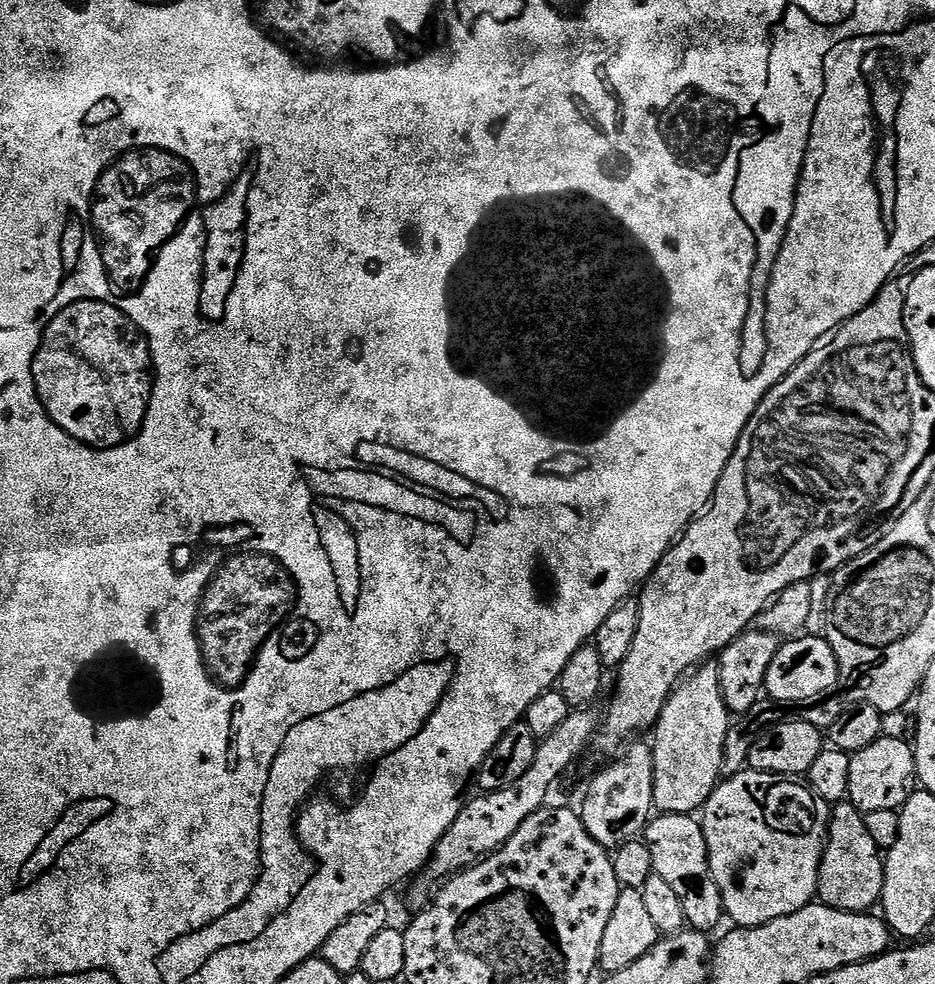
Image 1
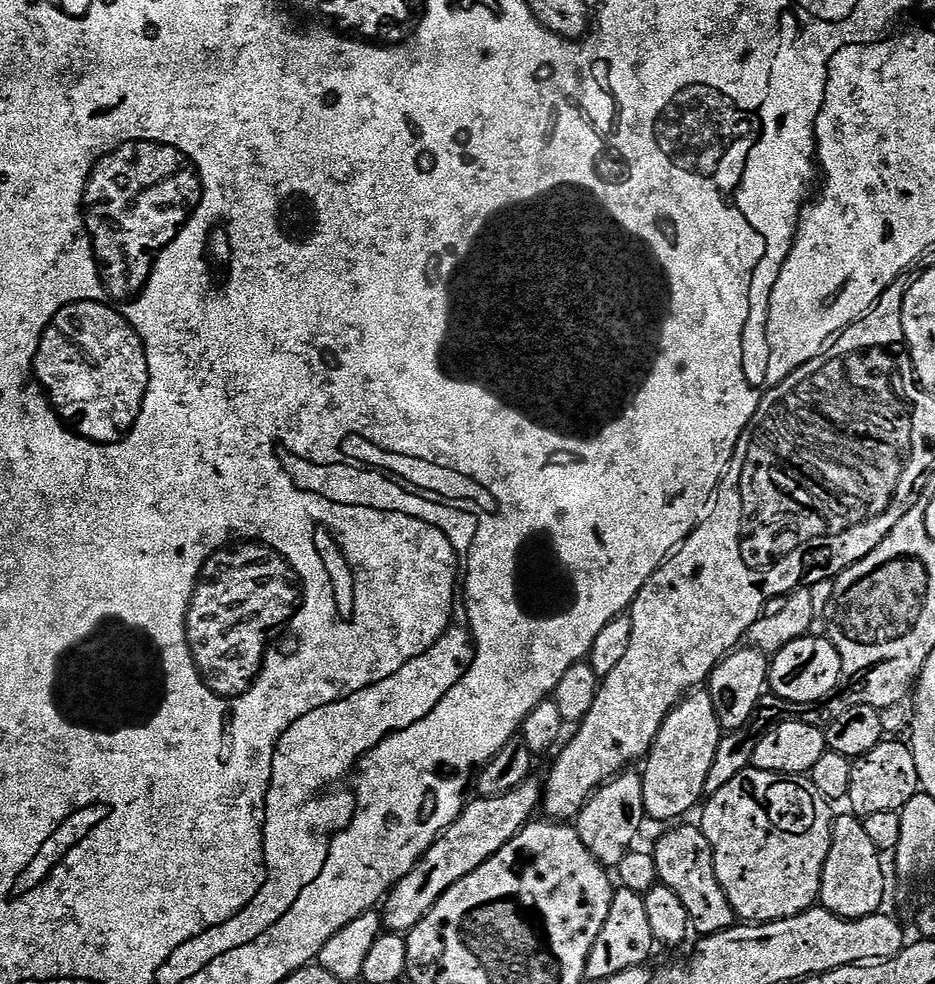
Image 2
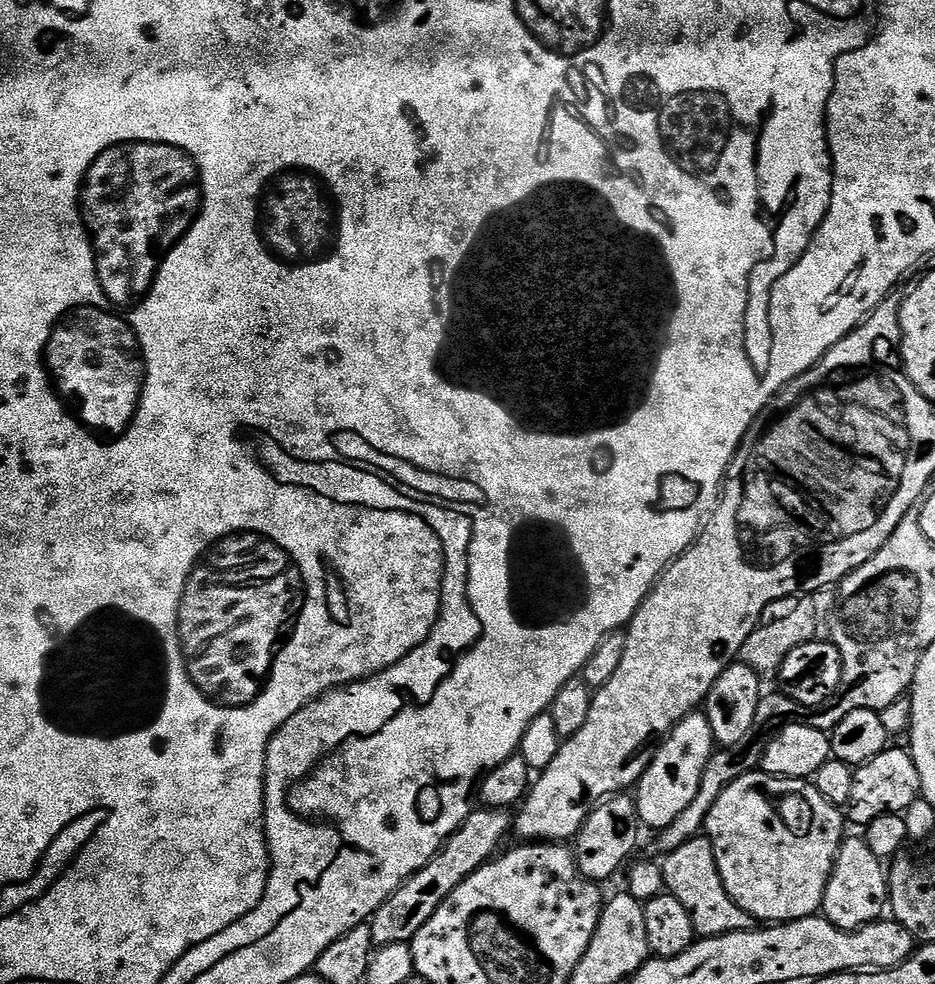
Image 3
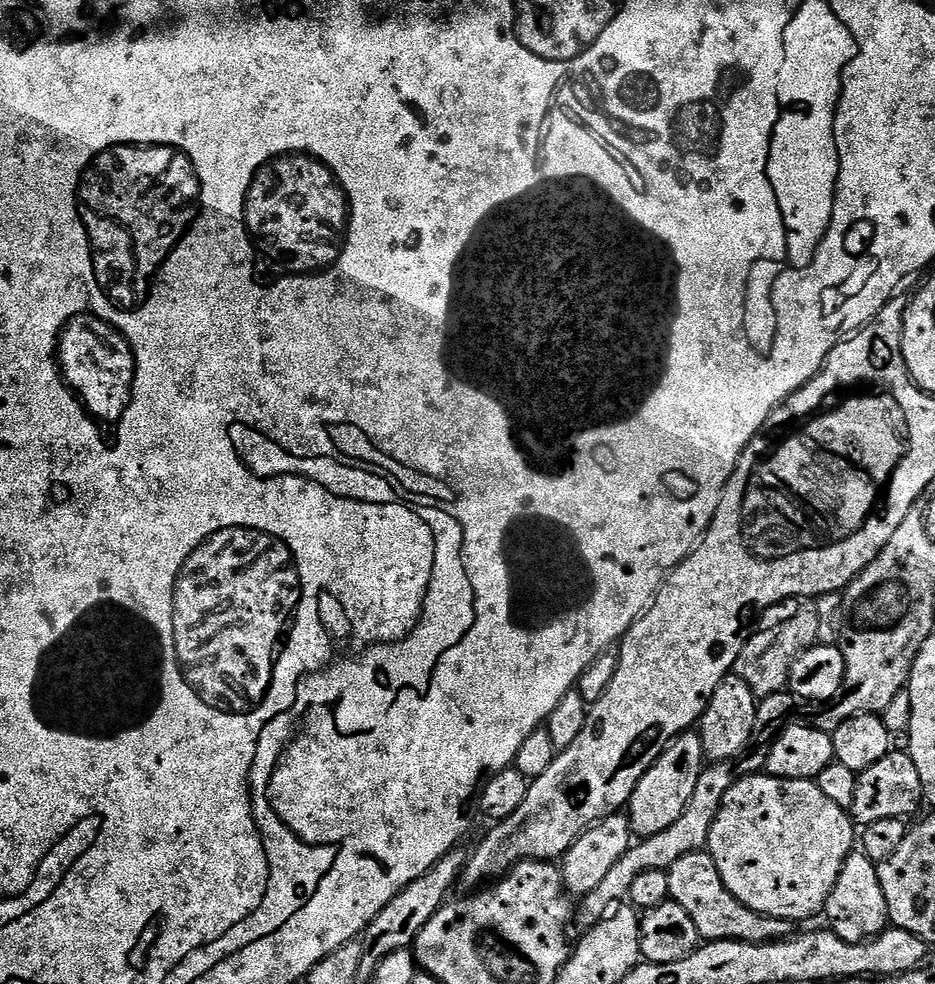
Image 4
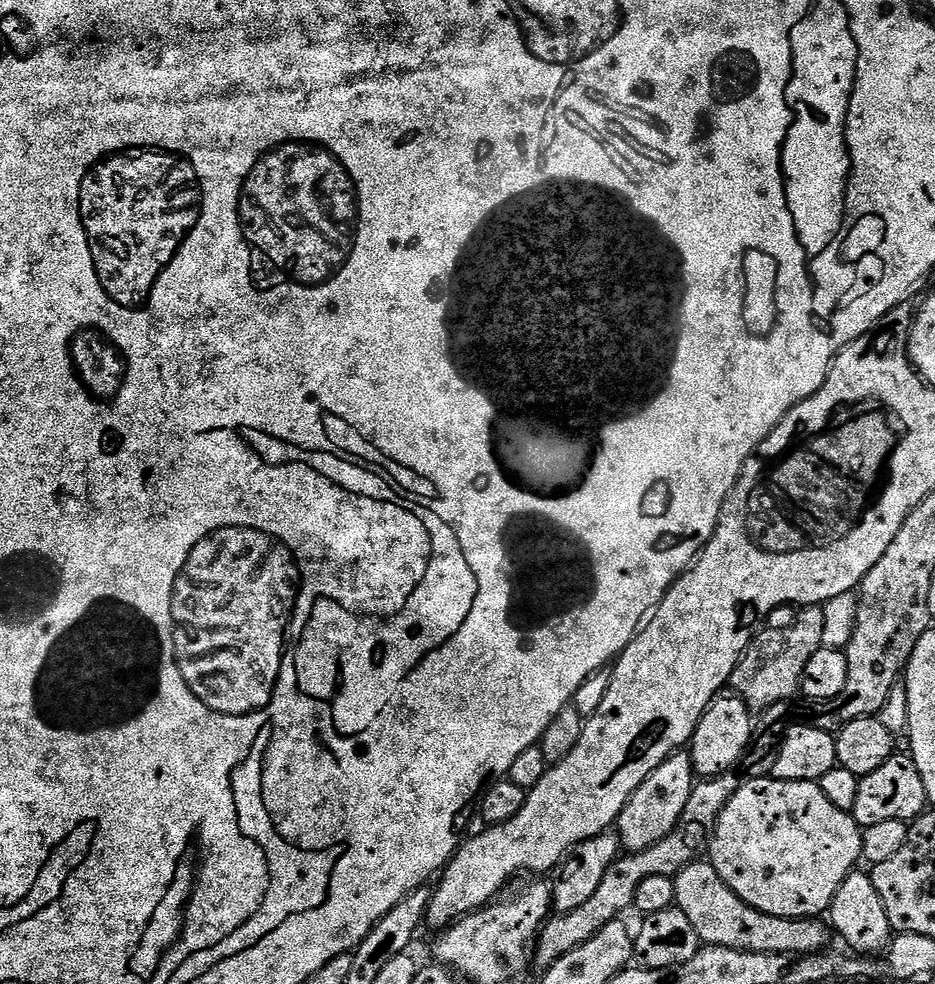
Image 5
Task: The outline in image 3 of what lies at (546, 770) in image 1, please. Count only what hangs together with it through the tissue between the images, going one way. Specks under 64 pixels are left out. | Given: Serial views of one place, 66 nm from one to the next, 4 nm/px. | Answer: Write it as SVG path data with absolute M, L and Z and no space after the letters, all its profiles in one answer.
M483 806L469 811L466 822L460 824L460 828L449 840L418 870L411 878L402 885L378 910L372 915L370 927L372 930L373 945L383 946L386 944L406 944L409 943L430 922L434 910L442 906L442 902L459 886L463 880L470 878L489 860L497 855L500 843L504 840L504 835L510 832L514 824L514 816L511 811L503 808L485 808Z

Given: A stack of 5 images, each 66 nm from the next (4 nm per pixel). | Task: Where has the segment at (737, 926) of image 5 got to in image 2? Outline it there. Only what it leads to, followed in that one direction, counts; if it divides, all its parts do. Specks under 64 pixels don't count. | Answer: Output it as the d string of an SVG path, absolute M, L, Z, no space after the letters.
M683 824L669 827L672 829L657 842L656 848L654 847L660 875L659 883L674 890L674 894L678 894L682 906L686 906L691 931L695 935L697 932L697 937L713 936L733 927L738 917L718 882L718 874L714 870L712 847L710 842L706 842L706 834L699 826L692 825L691 828L690 825Z

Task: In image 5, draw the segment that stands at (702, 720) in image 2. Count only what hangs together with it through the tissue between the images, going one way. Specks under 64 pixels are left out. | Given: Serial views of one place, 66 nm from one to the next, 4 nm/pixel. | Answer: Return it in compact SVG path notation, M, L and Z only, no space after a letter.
M677 750L671 758L662 762L638 790L626 802L618 821L620 843L629 853L641 852L669 836L676 823L682 818L682 810L686 810L686 802L690 802L690 794L694 787L694 769L692 757L687 751Z

